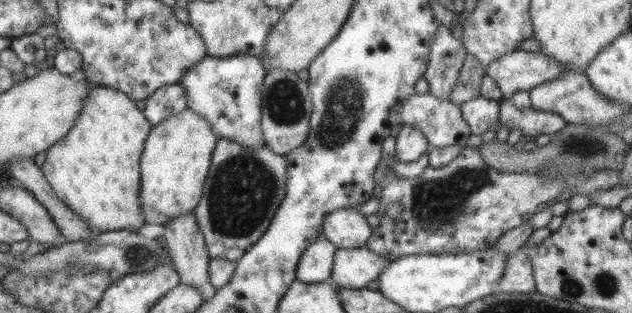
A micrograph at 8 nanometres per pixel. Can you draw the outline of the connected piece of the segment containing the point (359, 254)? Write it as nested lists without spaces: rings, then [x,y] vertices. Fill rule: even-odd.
[[[365,245],[335,249],[329,281],[341,288],[366,288],[387,262],[385,258],[370,252]]]

